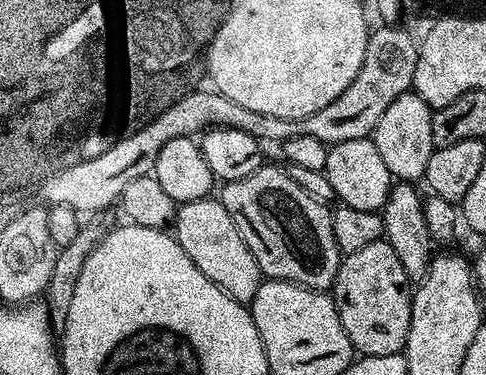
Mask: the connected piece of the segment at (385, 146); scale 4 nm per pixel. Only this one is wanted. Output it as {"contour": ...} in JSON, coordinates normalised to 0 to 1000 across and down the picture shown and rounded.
{"contour":[[[846,240],[815,261],[782,315],[765,355],[765,371],[809,477],[856,485],[874,472],[881,427],[895,400],[889,379],[891,301],[891,291]]]}

